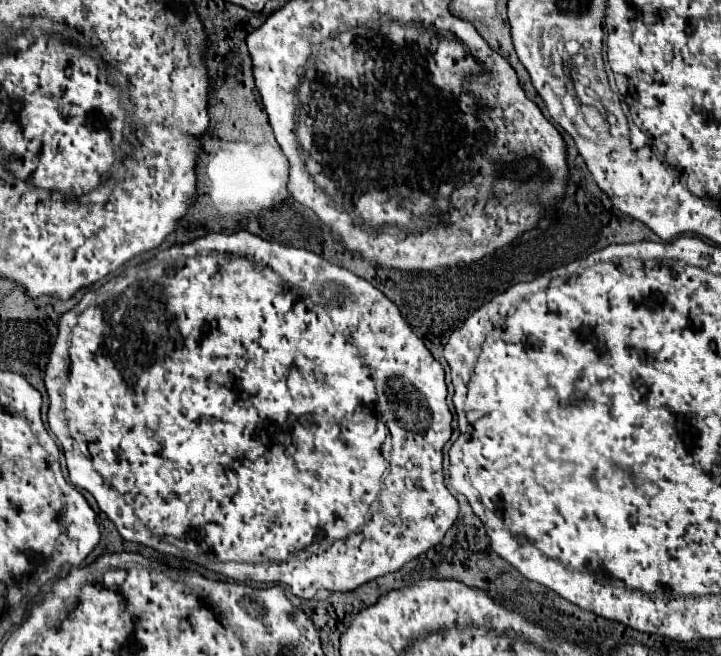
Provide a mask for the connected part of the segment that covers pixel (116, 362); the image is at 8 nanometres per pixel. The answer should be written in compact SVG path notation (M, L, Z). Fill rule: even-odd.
M237 231L237 233L231 233L231 235L225 235L225 233L213 233L213 235L205 235L205 237L199 237L191 243L185 243L185 245L173 245L171 249L167 251L161 251L157 253L151 261L145 261L141 265L135 265L135 267L127 267L121 275L109 279L105 285L97 287L97 289L91 289L83 295L83 299L79 301L81 305L85 307L75 307L67 313L63 313L63 317L59 317L59 333L57 333L57 339L51 347L51 353L49 353L49 361L47 361L47 369L45 369L45 389L47 389L47 395L49 395L49 413L47 413L47 419L49 419L49 429L53 431L53 435L59 439L61 447L63 447L63 453L65 453L65 459L67 459L67 469L69 469L69 479L75 487L81 487L85 491L89 491L99 509L115 523L119 535L125 539L125 541L133 541L133 543L139 543L139 545L145 545L145 547L151 547L163 555L173 555L173 557L179 557L179 559L187 559L191 563L197 563L213 573L221 573L237 583L249 583L249 581L257 581L257 583L273 583L273 585L287 585L291 589L293 595L301 597L301 599L313 599L315 593L319 589L327 589L327 591L341 591L341 593L347 593L347 591L353 591L357 589L359 585L367 583L367 581L373 581L381 575L387 575L387 573L393 573L393 571L399 571L407 561L419 557L421 553L429 551L431 547L435 547L437 543L441 543L441 539L445 537L445 533L449 531L449 527L453 525L453 521L457 519L457 513L459 513L459 503L457 499L451 495L451 491L445 487L445 477L443 477L443 447L445 443L451 439L453 435L453 427L451 427L451 421L453 421L453 415L449 413L449 407L447 407L447 387L445 387L445 371L441 367L439 361L433 359L433 355L429 353L429 349L425 347L425 343L411 331L411 327L407 325L407 321L401 317L397 305L393 301L389 301L377 287L373 287L369 281L357 277L355 273L339 267L339 265L333 265L329 263L327 259L319 257L317 253L309 251L309 249L303 249L303 247L289 247L289 245L281 245L281 243L273 243L273 241L265 241L249 231ZM63 361L67 361L67 371L65 371L65 387L63 387L63 373L55 373L55 365L63 365ZM399 463L405 463L405 469L409 471L409 477L411 481L415 481L415 485L411 485L411 489L407 489L407 493L399 493L399 497L395 497L395 501L387 501L387 493L383 493L383 487L385 487L385 481L393 479L393 481L399 481L399 479L409 479L407 477L407 471L403 469L403 465ZM379 493L383 493L383 501L379 501L379 509L373 511L373 505L379 497Z

